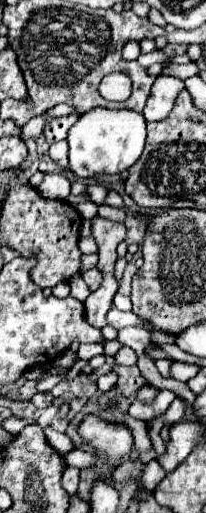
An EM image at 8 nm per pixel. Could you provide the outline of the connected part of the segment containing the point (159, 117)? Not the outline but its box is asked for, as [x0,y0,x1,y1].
[143,75,185,121]

